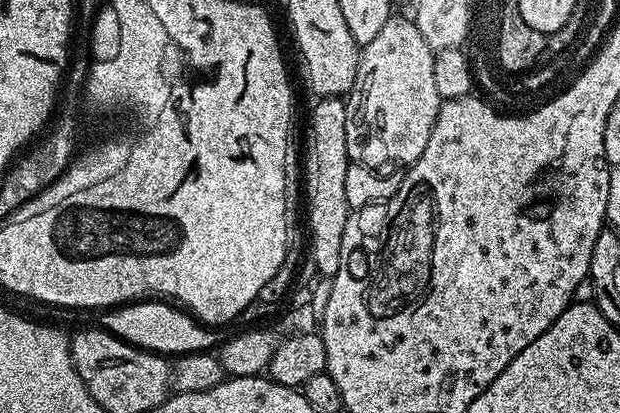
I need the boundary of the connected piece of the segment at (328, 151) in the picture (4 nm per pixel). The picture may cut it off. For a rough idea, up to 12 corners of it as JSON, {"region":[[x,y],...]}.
{"region":[[322,97],[306,127],[310,255],[340,269],[351,207],[346,103]]}

